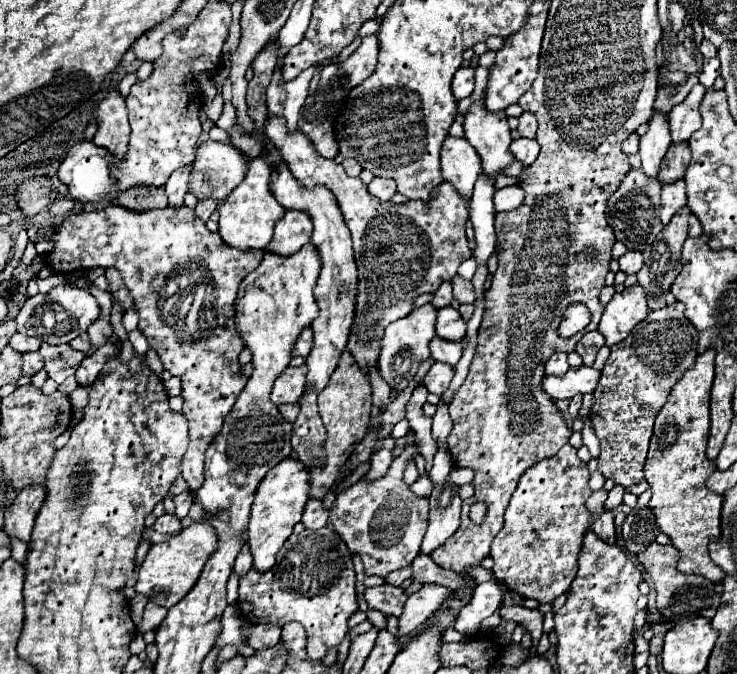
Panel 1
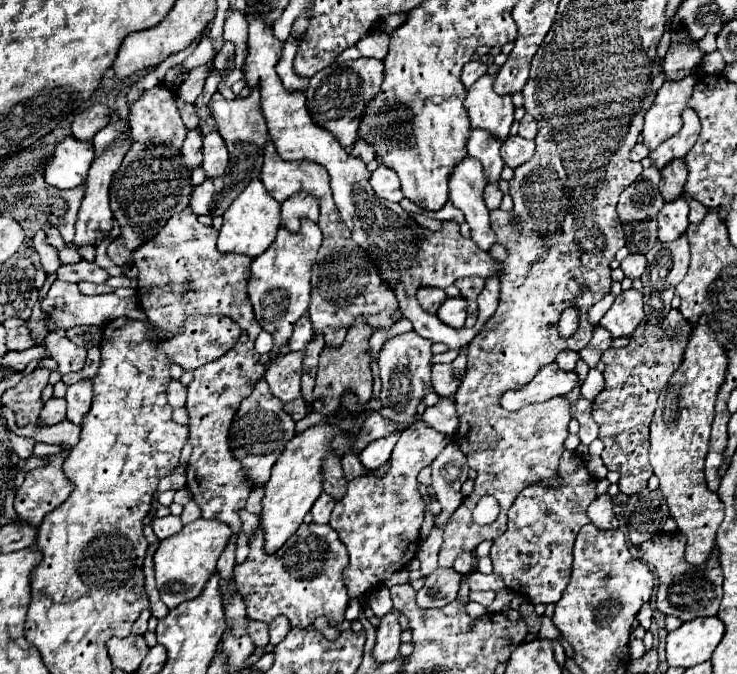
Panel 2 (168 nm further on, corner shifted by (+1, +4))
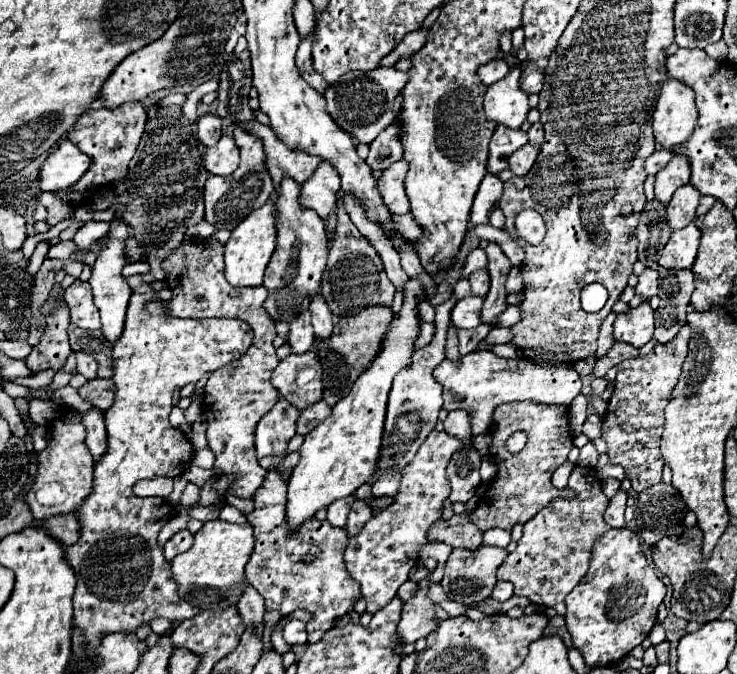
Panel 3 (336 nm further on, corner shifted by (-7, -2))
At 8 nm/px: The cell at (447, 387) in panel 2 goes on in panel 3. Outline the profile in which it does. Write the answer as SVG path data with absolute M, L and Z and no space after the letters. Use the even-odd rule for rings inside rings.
M491 350L471 352L457 362L443 360L433 376L443 384L443 408L445 410L465 410L473 412L473 436L483 434L493 416L493 408L503 402L537 402L537 404L563 404L569 406L573 398L581 392L581 378L573 364L553 364L553 362L529 362L523 358L505 360L495 356Z

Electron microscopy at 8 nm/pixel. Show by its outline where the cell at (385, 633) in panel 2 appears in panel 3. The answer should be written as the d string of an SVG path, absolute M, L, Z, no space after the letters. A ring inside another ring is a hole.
M429 578L421 580L417 596L413 596L413 600L409 600L403 606L401 620L397 624L397 632L399 632L397 636L405 644L413 644L415 640L433 632L433 628L437 628L437 624L435 624L437 616L433 612L433 602L425 594L427 584L429 584Z

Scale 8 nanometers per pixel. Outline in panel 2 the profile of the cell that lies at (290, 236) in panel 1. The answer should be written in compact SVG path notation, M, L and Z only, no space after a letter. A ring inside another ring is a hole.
M299 192L289 196L283 204L281 204L281 222L287 230L297 232L301 218L309 218L313 222L317 222L319 216L319 200L313 194L307 192Z

